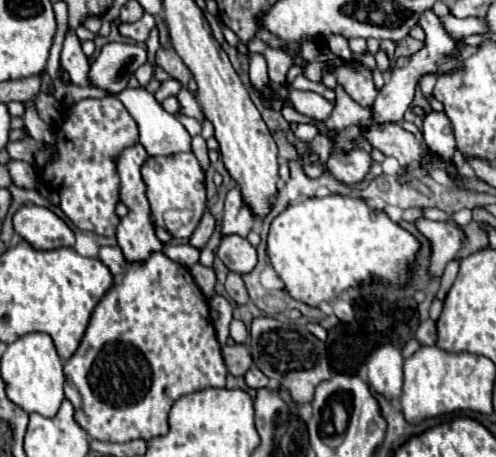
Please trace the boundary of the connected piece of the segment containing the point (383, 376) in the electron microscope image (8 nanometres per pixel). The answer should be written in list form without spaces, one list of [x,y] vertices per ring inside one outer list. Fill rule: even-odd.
[[[383,345],[373,351],[367,361],[367,383],[369,387],[389,401],[401,397],[403,385],[403,357],[399,347]]]

